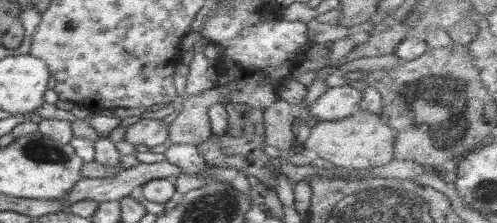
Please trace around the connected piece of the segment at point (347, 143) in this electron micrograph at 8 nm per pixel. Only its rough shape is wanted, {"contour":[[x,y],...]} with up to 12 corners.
{"contour":[[360,110],[320,121],[305,148],[336,167],[395,159],[397,131]]}

